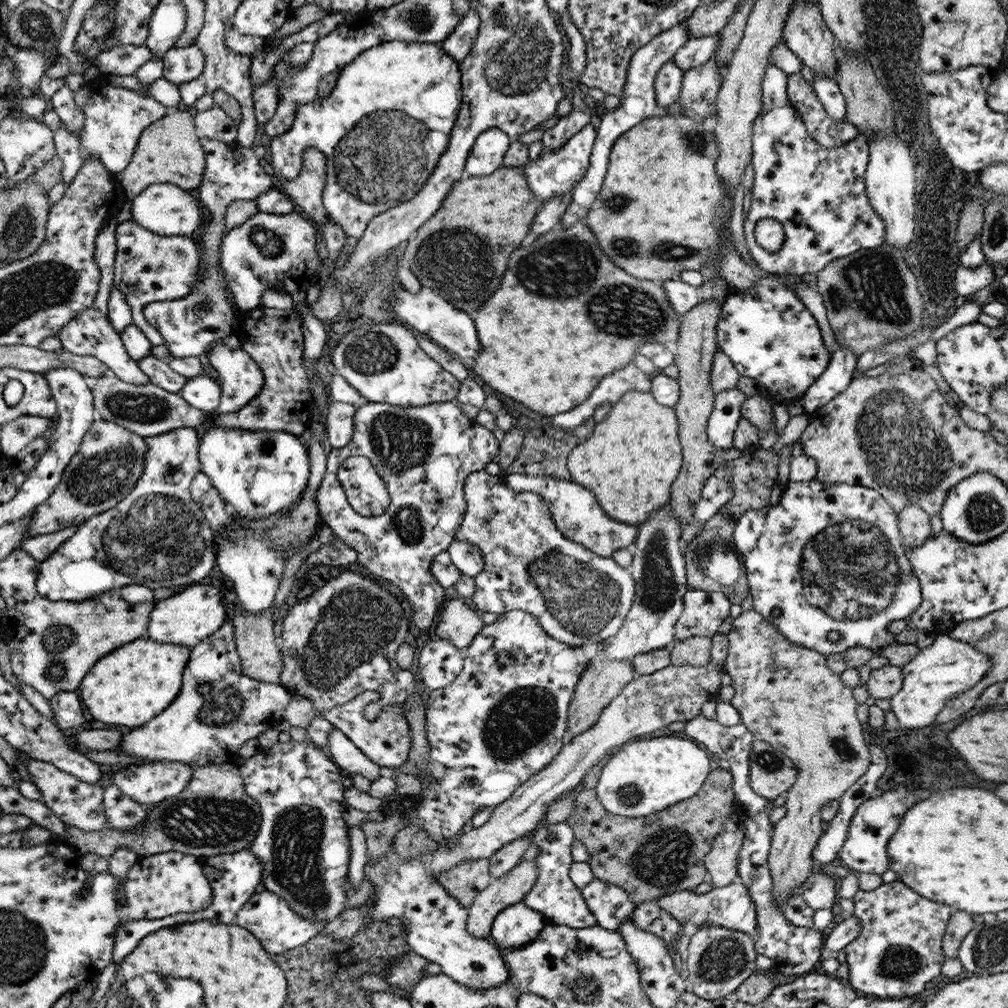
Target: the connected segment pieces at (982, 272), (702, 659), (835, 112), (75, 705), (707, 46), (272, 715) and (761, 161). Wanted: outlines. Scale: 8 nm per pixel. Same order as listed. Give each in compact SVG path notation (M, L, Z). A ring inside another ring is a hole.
M984 261L978 267L963 267L959 265L955 274L955 291L958 293L959 300L969 295L974 295L978 290L983 290L986 286L990 286L996 275L994 275L993 263Z
M694 637L675 641L670 653L672 665L705 666L711 662L710 637Z
M816 74L812 86L817 94L818 100L822 103L822 106L824 106L824 110L826 110L826 114L828 114L832 120L842 122L844 118L847 118L844 95L841 93L834 78Z
M72 691L60 692L50 698L50 707L54 711L54 722L60 730L64 731L67 728L74 728L78 724L82 725L84 715L82 710L82 702L78 698L78 694Z
M718 34L698 38L692 37L674 54L672 61L685 71L692 69L692 67L704 64L714 57L718 42L720 42Z
M228 622L220 627L220 632L216 631L216 636L208 636L208 640L191 649L180 700L144 726L124 734L119 752L150 762L186 763L192 768L221 765L237 760L238 750L246 740L282 722L282 711L288 706L292 692L280 683L268 684L242 674L234 635L232 622Z
M768 63L764 80L762 81L762 108L753 124L751 157L754 164L754 186L750 211L744 221L744 236L750 256L756 262L757 268L773 274L817 274L829 262L844 258L858 250L874 248L886 242L886 224L876 214L866 196L865 172L870 159L870 147L864 135L858 135L844 146L826 148L820 146L801 122L796 108L792 106L787 96L788 73L778 65ZM772 218L784 227L784 242L778 252L770 252L756 242L754 231L756 222Z

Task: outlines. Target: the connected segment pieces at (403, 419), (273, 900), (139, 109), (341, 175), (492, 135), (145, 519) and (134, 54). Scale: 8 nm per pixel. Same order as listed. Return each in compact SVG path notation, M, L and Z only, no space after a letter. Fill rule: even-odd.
M440 402L420 407L396 407L385 403L368 403L355 415L354 439L344 448L332 449L327 456L326 475L322 488L315 498L322 525L331 528L333 534L342 538L346 546L358 552L357 563L366 576L388 580L398 586L412 610L411 641L420 644L420 638L432 630L436 618L446 602L445 588L432 574L431 564L435 556L448 550L454 542L456 531L462 524L466 513L464 499L464 481L472 472L482 470L486 464L497 458L500 450L499 435L480 426L475 419L470 419L457 406L457 402ZM350 456L367 456L384 481L391 497L390 505L380 516L364 516L351 508L336 479L338 468Z
M259 889L255 895L248 899L243 909L238 913L235 925L256 932L256 937L262 942L263 947L273 955L291 951L293 948L302 947L306 942L315 938L318 932L325 928L325 922L309 920L296 913L287 900L274 892Z
M98 78L73 92L76 106L84 114L84 127L78 137L70 137L64 123L55 132L55 154L61 160L61 181L69 185L88 159L98 157L111 173L121 174L131 163L135 148L144 130L164 118L172 110L140 91L110 84L108 78Z
M392 41L364 51L354 62L339 70L330 96L300 104L291 130L270 139L268 157L272 161L274 177L294 180L302 171L302 151L310 146L318 148L326 155L328 166L322 200L328 220L340 225L346 236L359 239L376 215L410 200L418 193L448 148L450 133L462 104L459 65L437 43Z
M489 128L481 132L468 154L465 170L470 176L488 176L492 172L505 167L504 155L512 140L499 128Z
M192 428L146 438L150 446L146 470L134 490L111 511L85 520L54 555L39 562L39 595L53 601L76 602L126 585L148 586L148 580L187 586L206 578L218 555L213 549L214 530L191 497L192 479L202 470L200 440Z
M146 43L140 46L124 44L112 47L94 58L93 66L104 74L132 76L140 65L152 60L152 52L146 48Z

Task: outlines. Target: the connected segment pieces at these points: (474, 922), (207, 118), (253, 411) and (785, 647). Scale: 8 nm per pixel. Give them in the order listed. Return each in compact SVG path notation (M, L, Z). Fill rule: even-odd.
M535 858L527 862L518 863L517 866L508 872L505 876L498 879L493 879L487 888L484 888L473 901L473 904L467 909L467 920L465 928L470 936L478 939L484 939L488 936L493 926L496 916L509 908L511 905L521 903L522 899L537 882L537 864Z
M215 105L210 110L198 112L194 117L201 140L208 138L228 144L237 137L236 122L220 106Z
M260 304L252 310L241 312L242 326L237 329L240 346L262 366L266 375L263 391L244 409L230 414L219 414L212 421L222 429L240 431L275 431L307 436L315 400L304 365L304 335L302 316L296 309L272 309Z
M754 608L742 611L733 620L727 635L729 651L723 666L724 672L732 677L731 685L735 689L730 700L732 706L738 710L741 723L750 729L755 740L763 740L784 753L798 771L794 784L784 794L786 814L773 825L767 859L773 883L771 904L783 914L783 905L804 885L814 869L813 851L826 824L820 811L828 801L839 799L846 789L866 773L872 756L869 744L866 745L862 722L856 714L858 703L853 696L853 688L845 685L840 675L828 668L824 654L787 640L774 624L768 624Z

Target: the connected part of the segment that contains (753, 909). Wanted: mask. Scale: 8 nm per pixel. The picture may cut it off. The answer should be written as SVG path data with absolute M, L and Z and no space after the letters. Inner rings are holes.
M735 882L729 886L712 889L711 892L700 895L692 891L666 894L654 899L653 902L662 910L668 912L674 919L684 921L684 923L694 923L696 927L706 924L722 926L752 936L757 927L757 907L753 902L752 895L748 892L748 888L744 884Z

